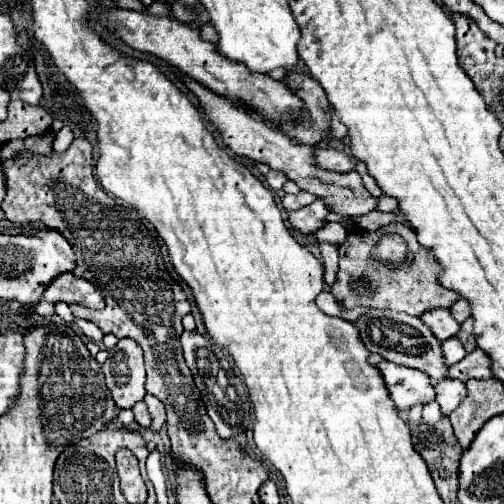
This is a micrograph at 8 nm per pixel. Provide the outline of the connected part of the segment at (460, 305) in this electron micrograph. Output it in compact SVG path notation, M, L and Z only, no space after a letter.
M458 299L458 303L452 305L450 311L452 311L452 317L454 317L458 323L462 323L466 317L470 317L470 307L468 307L468 301L464 301L464 299Z

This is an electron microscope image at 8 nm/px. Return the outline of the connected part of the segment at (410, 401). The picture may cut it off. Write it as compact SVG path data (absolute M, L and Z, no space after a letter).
M380 361L376 365L388 387L388 395L394 401L396 409L410 409L416 403L434 401L434 387L430 385L430 377L422 371L414 371L410 367L402 367L390 361Z

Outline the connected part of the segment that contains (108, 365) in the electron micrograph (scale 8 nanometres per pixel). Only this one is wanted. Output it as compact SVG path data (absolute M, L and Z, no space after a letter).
M120 339L118 345L108 351L102 373L106 375L106 385L118 409L132 409L144 399L144 357L140 345L132 339Z

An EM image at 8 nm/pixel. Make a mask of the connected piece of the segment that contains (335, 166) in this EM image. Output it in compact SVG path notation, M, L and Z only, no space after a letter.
M316 147L314 149L314 163L316 163L318 169L326 169L326 171L332 171L332 173L348 173L348 171L354 169L356 159L346 155L344 151Z

